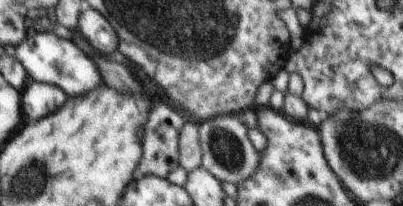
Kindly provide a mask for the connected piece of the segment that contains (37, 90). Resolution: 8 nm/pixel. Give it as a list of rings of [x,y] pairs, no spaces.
[[[30,80],[25,86],[22,96],[24,111],[27,113],[29,121],[39,120],[47,114],[53,114],[61,104],[65,104],[67,96],[61,88],[51,86],[51,83],[40,83]]]

